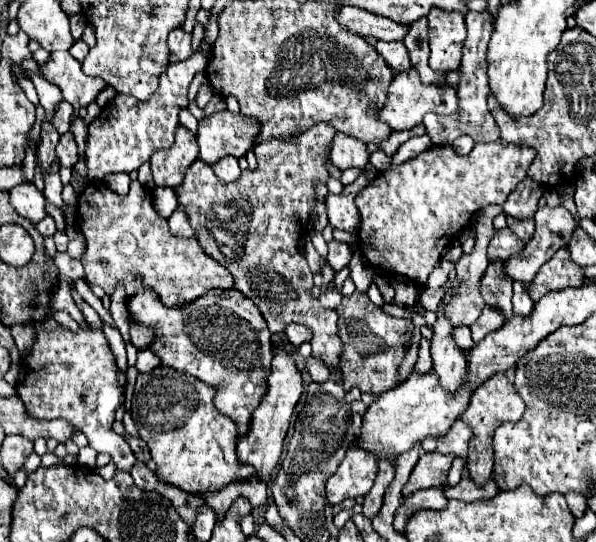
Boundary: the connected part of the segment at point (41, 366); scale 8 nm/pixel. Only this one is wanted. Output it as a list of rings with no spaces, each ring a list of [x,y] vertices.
[[[48,316],[46,324],[38,324],[36,332],[36,344],[22,360],[16,382],[16,394],[28,406],[28,412],[36,418],[68,420],[86,434],[96,452],[108,452],[118,470],[130,472],[136,456],[128,442],[112,432],[114,412],[124,402],[124,388],[116,380],[116,360],[106,336],[94,328],[80,328],[78,334],[72,334],[52,316]]]

